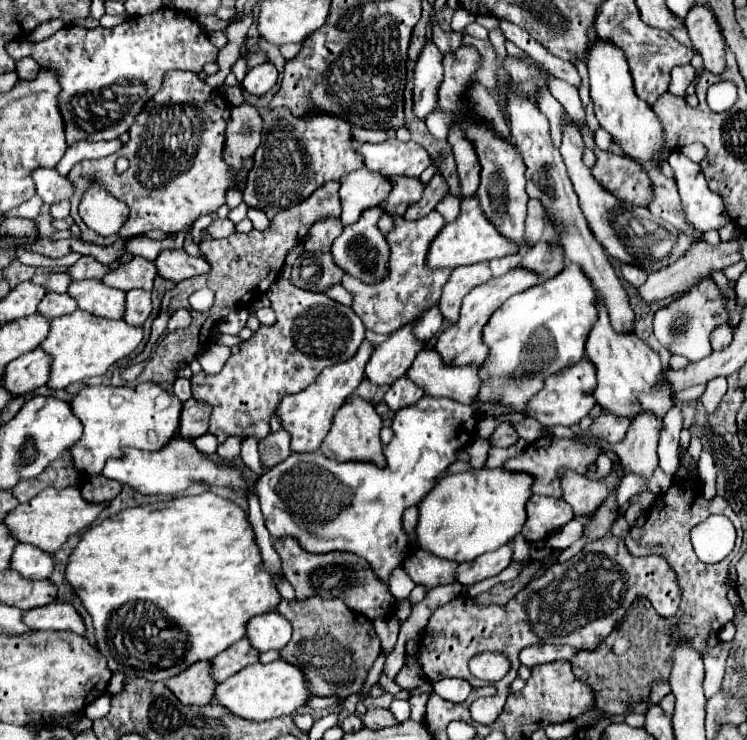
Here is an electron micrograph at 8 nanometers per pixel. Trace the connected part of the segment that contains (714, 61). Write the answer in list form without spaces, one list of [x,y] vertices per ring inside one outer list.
[[[695,5],[683,19],[693,47],[703,57],[707,71],[719,75],[725,67],[725,39],[709,5]]]

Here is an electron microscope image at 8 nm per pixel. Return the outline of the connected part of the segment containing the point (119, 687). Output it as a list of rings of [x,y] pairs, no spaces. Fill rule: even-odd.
[[[115,671],[115,673],[113,673],[113,677],[111,677],[111,681],[109,681],[107,691],[109,691],[109,693],[113,693],[113,695],[117,695],[117,693],[121,693],[121,691],[123,691],[123,687],[125,687],[125,675],[123,675],[123,673],[119,673],[119,671]]]

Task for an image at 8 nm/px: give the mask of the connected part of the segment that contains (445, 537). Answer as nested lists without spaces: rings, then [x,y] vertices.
[[[503,467],[497,469],[471,469],[465,473],[449,475],[443,477],[431,493],[423,497],[419,503],[419,523],[415,527],[417,543],[421,549],[443,557],[451,559],[457,563],[463,561],[473,561],[481,553],[495,551],[501,545],[509,543],[525,525],[525,505],[531,497],[531,487],[533,487],[533,477],[529,473],[517,473],[517,471],[507,471]]]

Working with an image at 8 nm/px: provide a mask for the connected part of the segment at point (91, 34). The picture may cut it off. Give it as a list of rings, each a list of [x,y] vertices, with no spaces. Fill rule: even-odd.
[[[161,9],[145,17],[129,17],[127,21],[123,21],[113,29],[105,29],[105,27],[85,29],[85,27],[69,25],[37,45],[31,45],[25,39],[15,39],[15,41],[9,41],[5,49],[11,57],[31,55],[39,65],[51,65],[59,71],[61,85],[63,85],[63,93],[59,95],[59,109],[63,109],[69,145],[81,139],[87,139],[87,141],[117,139],[121,133],[125,133],[131,127],[131,121],[143,109],[143,105],[159,91],[161,79],[167,71],[179,69],[179,71],[199,73],[205,63],[217,61],[217,53],[219,53],[219,49],[209,41],[207,33],[201,29],[197,21],[189,19],[181,11],[171,11],[171,9]]]

